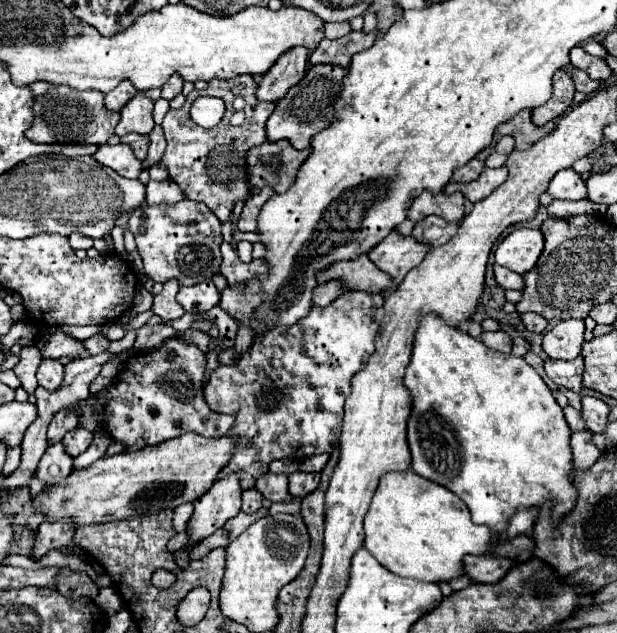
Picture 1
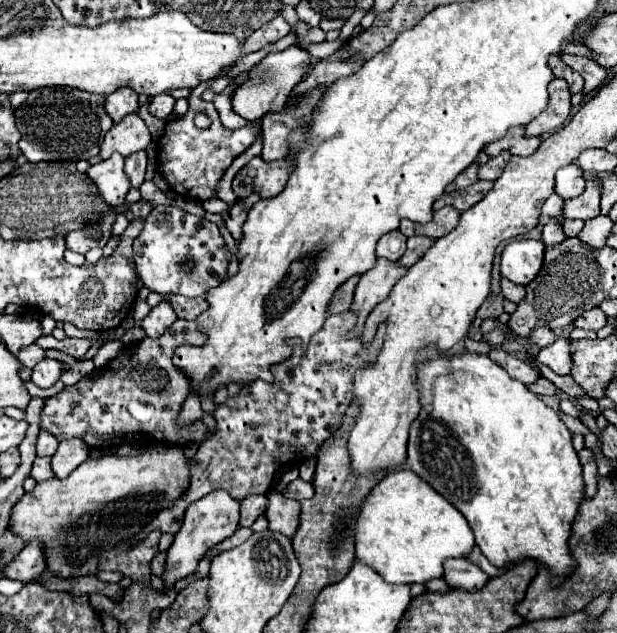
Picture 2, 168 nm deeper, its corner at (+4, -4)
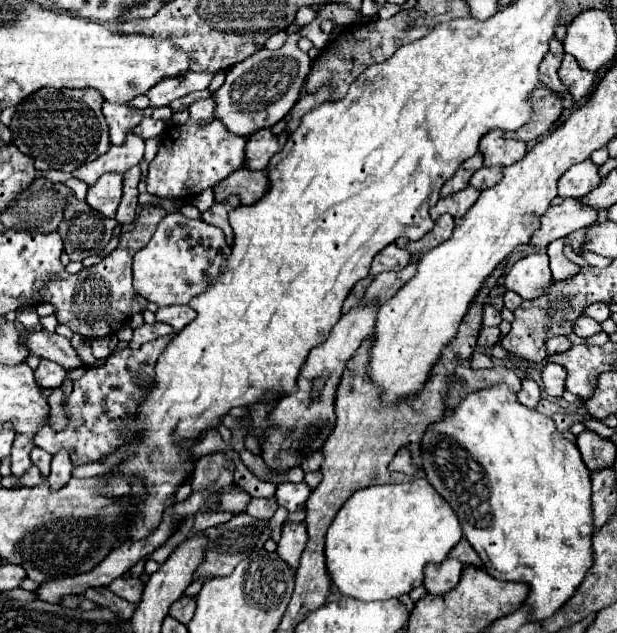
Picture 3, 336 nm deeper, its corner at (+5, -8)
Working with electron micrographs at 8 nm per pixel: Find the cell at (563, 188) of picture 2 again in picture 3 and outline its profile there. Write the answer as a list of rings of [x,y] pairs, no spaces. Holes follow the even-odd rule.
[[[583,160],[573,164],[561,178],[559,178],[559,196],[561,198],[581,198],[589,194],[601,182],[599,166],[591,160]]]

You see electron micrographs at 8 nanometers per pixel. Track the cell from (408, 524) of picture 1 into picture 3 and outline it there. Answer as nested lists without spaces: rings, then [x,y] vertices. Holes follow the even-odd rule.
[[[425,478],[407,484],[369,486],[355,492],[329,526],[327,570],[343,596],[357,600],[399,598],[421,586],[425,564],[443,562],[461,536],[459,518]]]

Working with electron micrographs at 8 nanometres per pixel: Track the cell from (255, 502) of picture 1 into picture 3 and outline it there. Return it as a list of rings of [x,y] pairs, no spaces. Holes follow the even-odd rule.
[[[275,496],[271,498],[253,498],[247,506],[247,514],[249,516],[255,516],[255,518],[271,518],[277,510],[277,500]]]

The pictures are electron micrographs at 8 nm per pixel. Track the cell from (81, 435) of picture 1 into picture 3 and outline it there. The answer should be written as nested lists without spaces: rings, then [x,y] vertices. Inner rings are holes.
[[[59,452],[53,456],[53,462],[51,462],[51,474],[47,478],[51,490],[59,490],[67,484],[67,480],[71,478],[71,472],[73,472],[73,464],[67,456],[67,452]]]

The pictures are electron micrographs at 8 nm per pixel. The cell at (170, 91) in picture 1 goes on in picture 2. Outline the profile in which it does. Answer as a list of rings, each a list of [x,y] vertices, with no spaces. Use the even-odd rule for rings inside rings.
[[[160,94],[160,96],[154,96],[152,100],[150,100],[150,112],[154,114],[154,116],[158,116],[158,118],[168,118],[170,114],[172,114],[172,108],[174,108],[174,98],[170,96],[170,94]]]

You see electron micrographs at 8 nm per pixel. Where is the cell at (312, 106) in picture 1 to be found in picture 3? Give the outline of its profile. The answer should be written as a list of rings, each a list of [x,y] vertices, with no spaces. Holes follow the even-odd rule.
[[[259,130],[247,138],[245,146],[245,166],[251,170],[265,170],[271,156],[277,154],[287,140],[287,134],[275,138],[271,130]]]

